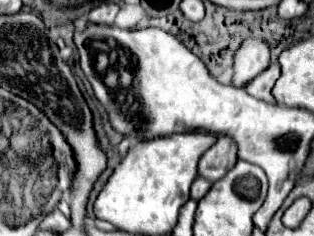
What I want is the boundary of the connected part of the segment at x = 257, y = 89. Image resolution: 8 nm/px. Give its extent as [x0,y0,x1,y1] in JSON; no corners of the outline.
[245,62,281,104]

